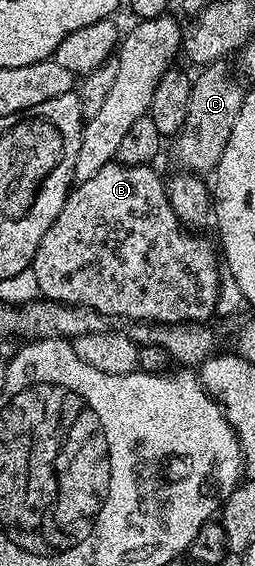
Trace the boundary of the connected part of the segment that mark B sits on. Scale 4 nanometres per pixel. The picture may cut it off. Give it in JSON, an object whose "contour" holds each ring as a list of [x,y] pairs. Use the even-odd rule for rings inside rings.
{"contour":[[[113,160],[106,163],[102,168],[98,168],[98,172],[94,172],[94,176],[90,176],[90,180],[79,183],[69,193],[67,200],[62,204],[62,212],[58,212],[54,224],[50,224],[50,228],[46,228],[46,236],[42,236],[42,244],[38,248],[30,267],[38,280],[41,295],[47,301],[58,302],[65,306],[79,306],[108,320],[111,320],[111,318],[129,318],[129,323],[132,324],[155,324],[157,326],[204,324],[209,321],[208,317],[213,317],[216,314],[222,273],[222,262],[218,257],[217,247],[213,243],[212,247],[206,239],[200,238],[204,236],[199,233],[186,232],[185,227],[181,226],[178,216],[168,199],[165,179],[163,177],[159,178],[151,170],[152,168],[148,164],[126,166],[119,160]]]}

